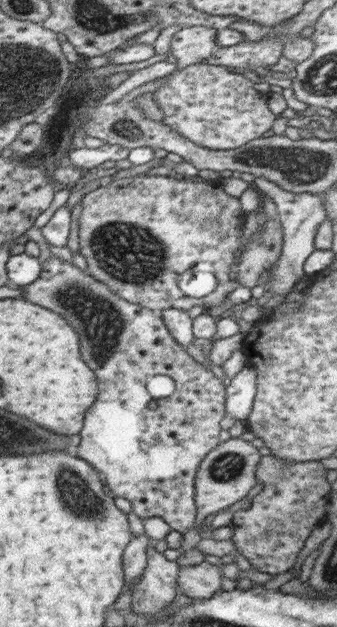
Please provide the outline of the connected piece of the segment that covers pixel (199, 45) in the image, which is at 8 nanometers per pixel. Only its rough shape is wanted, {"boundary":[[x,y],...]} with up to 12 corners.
{"boundary":[[210,27],[174,33],[169,52],[176,71],[200,63],[219,48]]}

